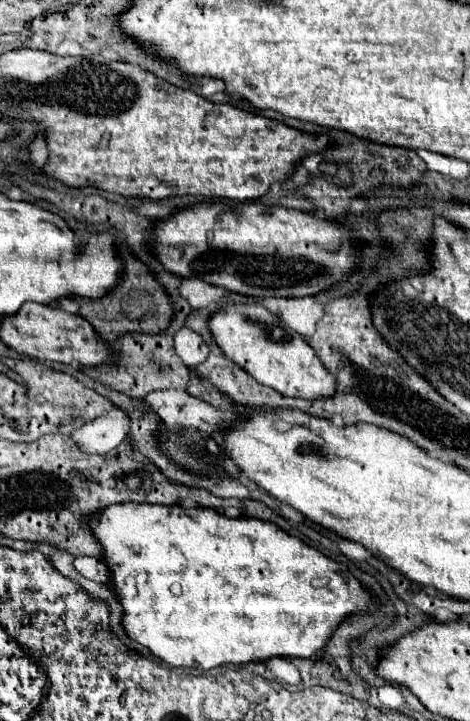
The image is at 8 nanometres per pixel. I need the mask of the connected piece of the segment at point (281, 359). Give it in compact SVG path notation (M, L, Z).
M259 301L233 303L209 319L211 333L223 353L237 365L243 365L259 383L273 387L287 397L329 399L337 393L335 377L325 369L317 353L303 337L297 337L279 317L273 317Z

